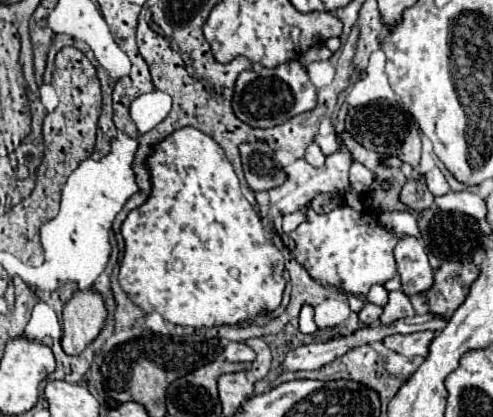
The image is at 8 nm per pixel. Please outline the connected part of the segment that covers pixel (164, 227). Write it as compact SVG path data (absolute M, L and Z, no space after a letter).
M182 127L156 145L148 165L152 171L152 195L142 207L130 211L122 223L126 249L118 281L126 295L144 311L156 311L166 321L188 327L236 325L264 309L274 311L284 291L284 257L266 239L262 217L240 193L238 177L222 147L194 127Z

